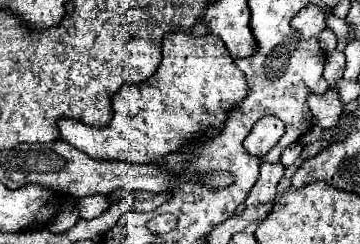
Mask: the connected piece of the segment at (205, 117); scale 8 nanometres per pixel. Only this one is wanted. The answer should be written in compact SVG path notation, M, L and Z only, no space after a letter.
M170 33L162 41L162 63L158 71L144 83L126 85L116 91L114 95L114 119L108 127L96 129L72 119L58 121L60 139L74 145L76 149L84 151L94 159L106 161L128 161L128 163L152 163L160 161L170 153L188 147L192 141L206 137L210 129L222 129L228 113L242 105L248 95L248 83L244 73L234 65L228 49L220 41L220 37L206 33L206 35L192 35L192 33Z

